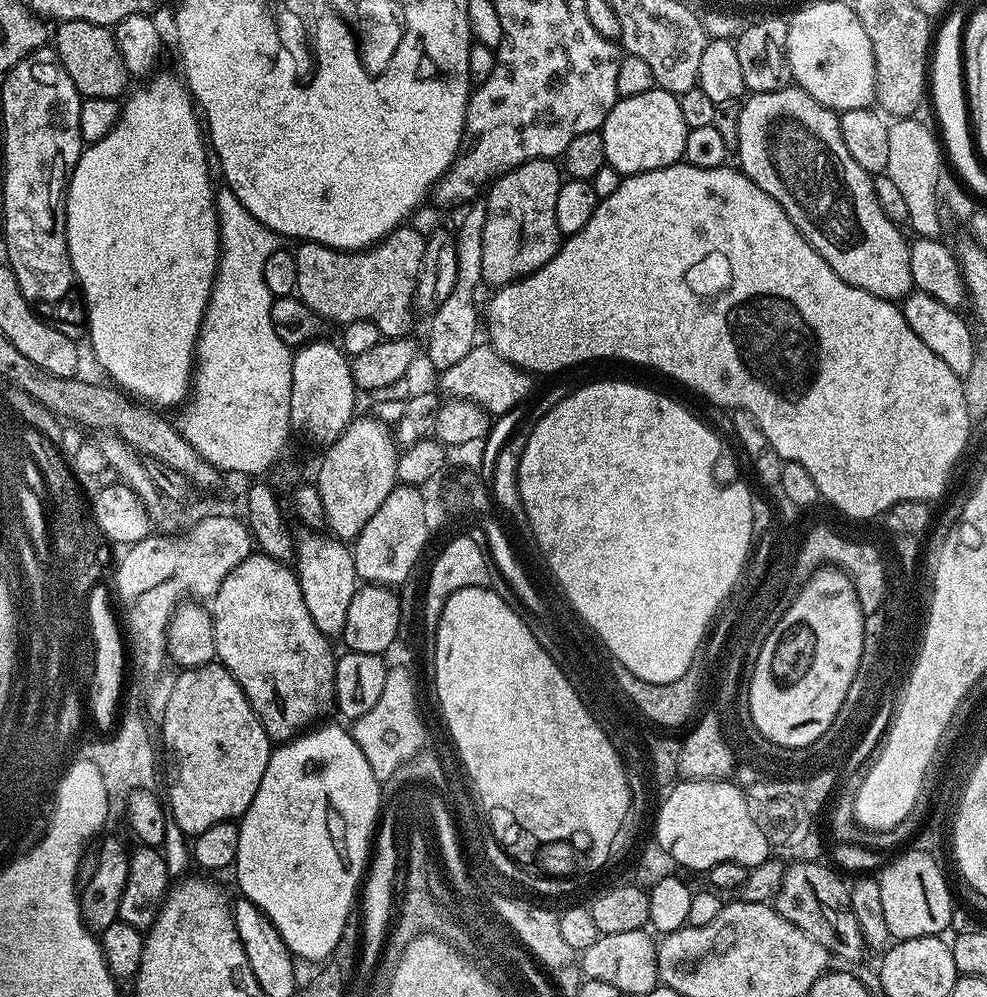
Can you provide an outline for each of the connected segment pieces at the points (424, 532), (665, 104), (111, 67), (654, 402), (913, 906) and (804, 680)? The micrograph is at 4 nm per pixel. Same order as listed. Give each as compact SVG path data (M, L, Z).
M397 483L386 494L386 502L378 506L374 518L366 522L354 541L352 557L356 563L356 574L361 581L385 586L400 586L407 576L417 571L416 563L428 544L430 531L426 526L423 494L419 487Z
M655 87L646 94L617 99L616 105L604 119L602 129L606 163L624 176L635 176L637 172L649 172L670 166L683 157L688 129L675 92Z
M66 20L54 28L54 51L56 59L70 74L70 82L84 98L110 98L115 100L125 95L124 87L130 81L130 73L118 50L115 31L103 24L89 20Z
M600 380L597 384L573 387L568 396L562 398L562 402L531 425L529 441L522 451L518 466L516 478L528 519L527 527L532 528L532 536L536 539L541 554L548 556L548 564L552 567L565 598L581 616L579 619L592 628L600 642L608 648L613 659L630 670L632 675L651 684L669 684L684 678L689 657L706 640L706 633L709 631L706 626L708 612L712 612L712 606L724 596L724 591L732 583L740 560L743 560L744 549L747 548L749 513L754 509L754 492L751 487L728 488L728 492L716 492L716 488L712 488L712 480L708 480L708 464L712 464L716 457L716 440L708 436L708 427L690 409L683 408L678 401L671 400L652 388L631 384L628 380Z
M911 851L886 865L884 873L878 876L888 935L896 940L940 936L952 920L952 896L948 893L943 870L936 865L937 857L924 851Z
M837 566L816 568L799 585L788 609L770 630L749 683L749 712L754 726L768 739L769 744L792 748L810 746L816 738L825 734L838 710L842 710L843 699L854 681L863 654L863 632L864 614L847 572Z

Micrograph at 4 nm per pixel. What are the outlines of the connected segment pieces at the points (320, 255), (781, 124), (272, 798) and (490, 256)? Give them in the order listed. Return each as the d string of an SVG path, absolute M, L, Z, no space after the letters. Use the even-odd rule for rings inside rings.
M401 226L383 240L359 250L327 248L325 244L304 242L295 249L298 282L295 295L321 318L328 316L340 324L369 320L384 338L404 338L412 324L416 299L416 279L423 262L425 233Z
M795 86L753 92L740 104L738 146L734 152L740 155L740 171L786 210L790 222L794 222L844 284L893 302L903 301L913 291L909 241L904 241L900 233L903 231L893 220L886 218L872 185L873 177L850 158L846 142L842 142L840 117L832 109L822 106L822 102L806 94L806 90Z
M320 728L307 731L279 746L273 747L272 757L268 759L266 774L262 774L262 782L258 786L258 794L254 794L254 802L244 811L244 815L239 817L238 825L240 834L238 836L238 850L234 871L236 870L236 884L240 887L239 895L245 900L254 902L256 906L267 914L272 925L282 934L286 946L292 951L293 957L298 958L298 942L304 946L308 940L326 940L326 953L331 956L338 944L338 938L342 936L343 927L349 922L352 916L352 903L357 903L358 889L366 876L366 869L370 864L370 849L374 844L374 833L378 828L378 821L381 819L380 808L382 809L382 782L370 770L370 762L366 762L366 754L358 746L358 742L353 738L351 731L344 728ZM330 932L334 934L332 940L328 940Z
M555 159L528 160L492 181L486 192L488 213L482 231L481 278L485 285L513 284L554 258L562 243L556 217L561 183L562 172Z

